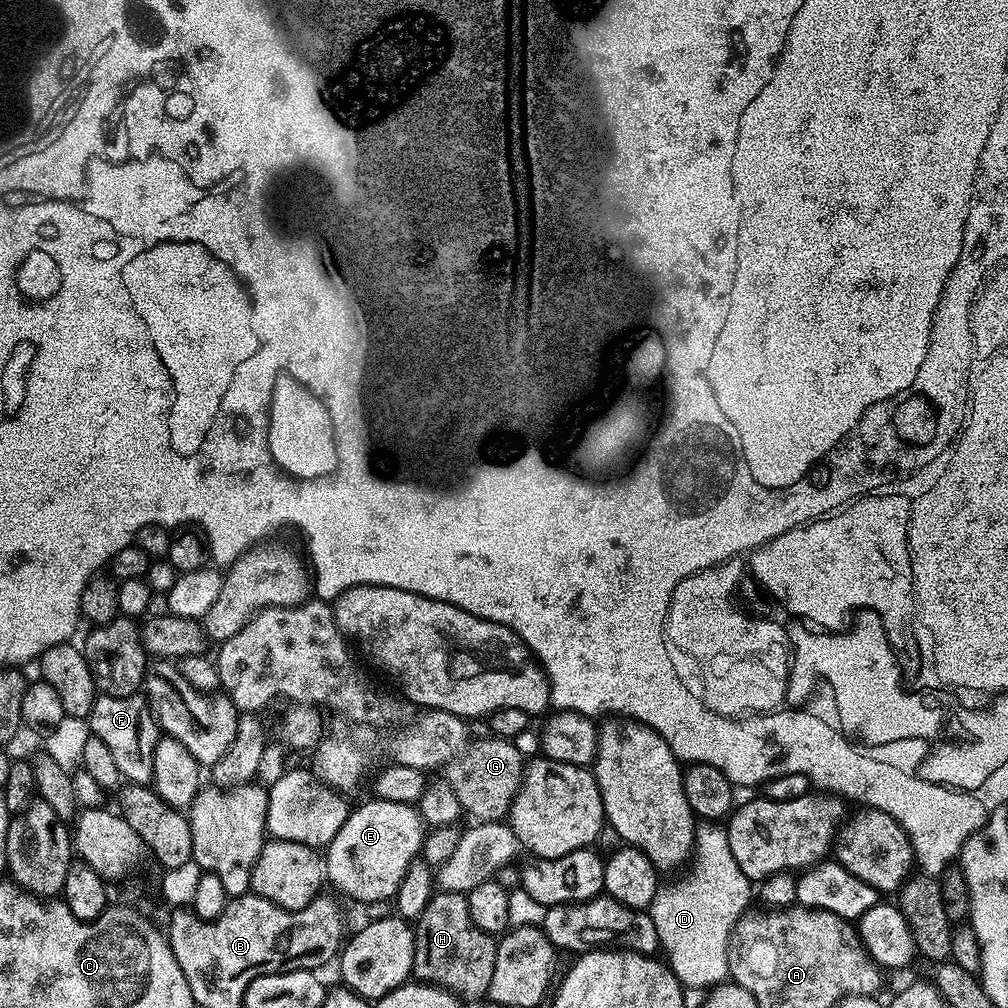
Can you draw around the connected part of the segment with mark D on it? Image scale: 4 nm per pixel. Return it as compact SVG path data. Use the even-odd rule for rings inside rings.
M704 822L696 829L692 880L670 888L661 887L652 900L650 915L658 930L663 959L685 989L711 990L727 981L728 944L741 916L754 900L753 881L742 874L742 866L730 851L727 827Z

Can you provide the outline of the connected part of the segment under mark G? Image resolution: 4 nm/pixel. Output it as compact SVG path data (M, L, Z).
M503 738L480 740L447 765L446 781L457 795L463 811L476 822L500 822L511 813L513 800L525 780L526 759L513 741Z

